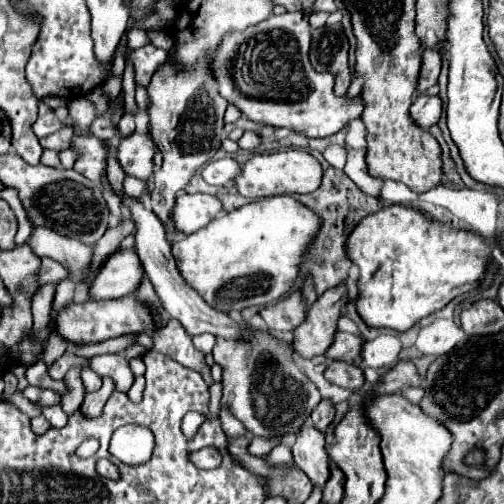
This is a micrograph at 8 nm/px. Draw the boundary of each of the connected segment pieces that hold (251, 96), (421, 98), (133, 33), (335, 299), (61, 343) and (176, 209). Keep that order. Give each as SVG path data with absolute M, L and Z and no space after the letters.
M287 12L283 16L269 16L267 20L243 30L231 32L223 38L221 48L213 54L213 72L219 82L219 94L229 102L235 104L243 116L253 122L269 124L277 128L289 128L295 132L303 132L311 138L323 138L339 132L349 122L361 116L363 112L363 98L359 96L335 96L335 76L331 72L315 72L309 62L309 44L311 44L311 26L309 14L303 12Z
M419 94L419 96L413 100L411 110L409 110L411 120L413 120L419 128L425 128L425 130L431 128L431 126L437 124L439 118L441 118L441 108L443 108L443 106L439 106L439 104L441 104L439 96Z
M129 28L127 30L127 42L131 48L141 48L141 46L149 44L149 38L147 38L145 30L141 30L141 28Z
M337 286L321 294L309 308L307 318L293 330L293 348L303 358L325 354L333 342L341 308L347 302L347 288Z
M51 332L46 344L45 352L43 354L43 360L47 366L50 366L61 357L67 349L69 343L63 340L61 336Z
M181 194L177 196L169 218L177 232L193 234L207 226L221 210L221 202L211 194Z

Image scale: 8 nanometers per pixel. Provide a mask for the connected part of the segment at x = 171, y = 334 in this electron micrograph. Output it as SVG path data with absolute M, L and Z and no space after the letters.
M169 318L165 326L153 334L153 348L165 356L171 356L173 360L187 368L207 374L205 356L195 350L191 336L185 332L183 324L179 324L173 318Z

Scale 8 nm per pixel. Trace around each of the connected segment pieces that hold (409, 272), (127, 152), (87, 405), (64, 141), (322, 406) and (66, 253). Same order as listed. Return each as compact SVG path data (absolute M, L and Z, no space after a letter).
M401 204L387 206L375 214L369 214L347 238L347 258L359 266L359 294L355 300L357 314L369 328L391 328L397 332L407 332L421 318L441 310L455 296L475 288L483 278L485 264L491 260L491 248L493 246L477 234L431 222L427 216Z
M133 132L131 136L121 138L119 142L119 164L123 166L125 174L137 176L141 180L149 180L149 176L153 174L153 140L151 134L139 134Z
M103 378L103 388L93 392L93 394L85 394L85 400L81 404L81 412L85 416L91 416L91 418L97 418L107 402L107 398L113 394L113 382L109 378Z
M63 126L61 130L57 130L55 134L47 136L47 138L41 138L41 146L43 148L55 148L55 150L65 150L69 146L69 140L73 136L73 128L69 126Z
M321 400L319 406L313 410L311 418L313 418L315 428L321 430L321 432L325 432L329 428L329 424L333 422L333 418L335 418L335 408L333 408L331 400Z
M33 228L33 234L27 242L31 250L39 258L53 258L61 264L67 264L71 270L73 282L83 282L83 268L91 262L91 248L71 240L67 236L59 236L57 232L51 232L49 228Z

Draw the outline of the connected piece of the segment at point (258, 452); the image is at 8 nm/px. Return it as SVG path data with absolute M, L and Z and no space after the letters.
M253 437L248 447L248 451L257 457L267 455L279 443L278 438Z

